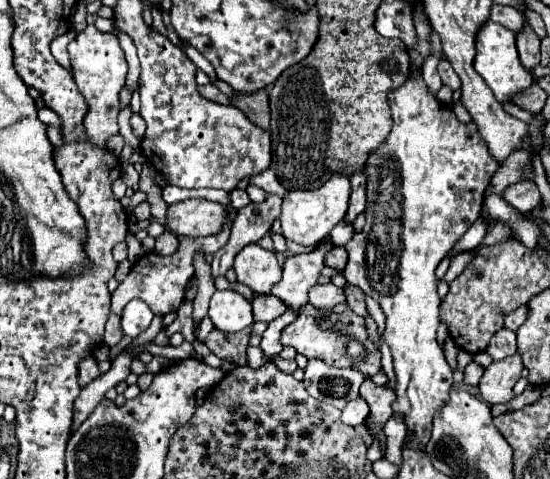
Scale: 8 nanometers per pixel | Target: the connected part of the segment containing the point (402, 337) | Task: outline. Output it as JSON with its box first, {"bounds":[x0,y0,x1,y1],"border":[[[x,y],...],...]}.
{"bounds":[344,71,498,451],"border":[[[412,71],[408,81],[400,89],[390,93],[390,109],[394,127],[386,141],[370,153],[366,163],[366,225],[346,245],[350,259],[344,269],[344,277],[350,285],[360,287],[364,293],[376,299],[386,315],[384,341],[392,351],[396,371],[396,401],[392,403],[392,409],[394,413],[400,413],[406,423],[408,439],[404,441],[404,447],[424,451],[430,441],[434,413],[438,413],[438,409],[442,409],[442,405],[446,405],[446,401],[450,399],[454,373],[446,363],[442,347],[436,341],[436,329],[440,325],[436,267],[470,229],[470,225],[480,217],[486,185],[498,165],[478,137],[476,125],[462,125],[448,105],[440,103],[428,93],[426,83],[418,73]]]}

